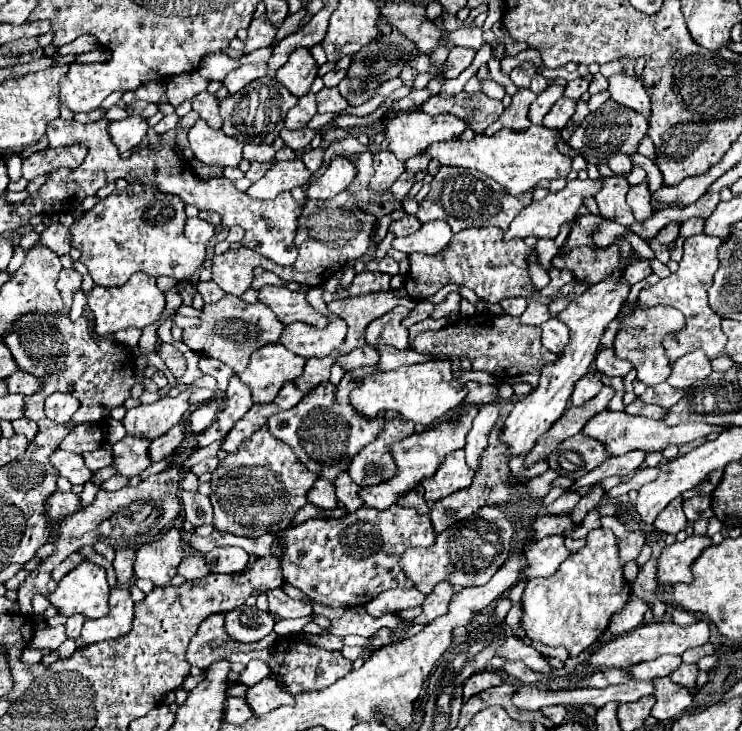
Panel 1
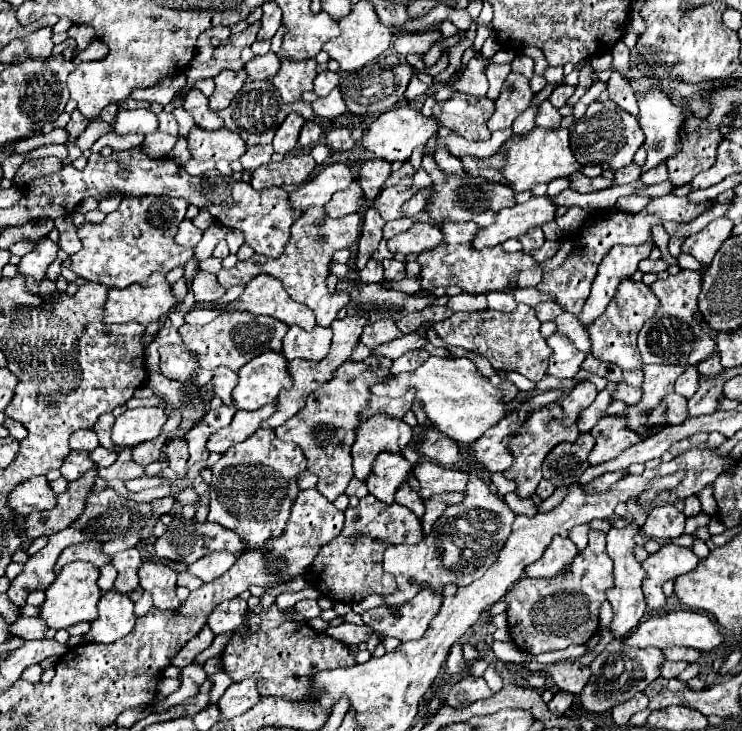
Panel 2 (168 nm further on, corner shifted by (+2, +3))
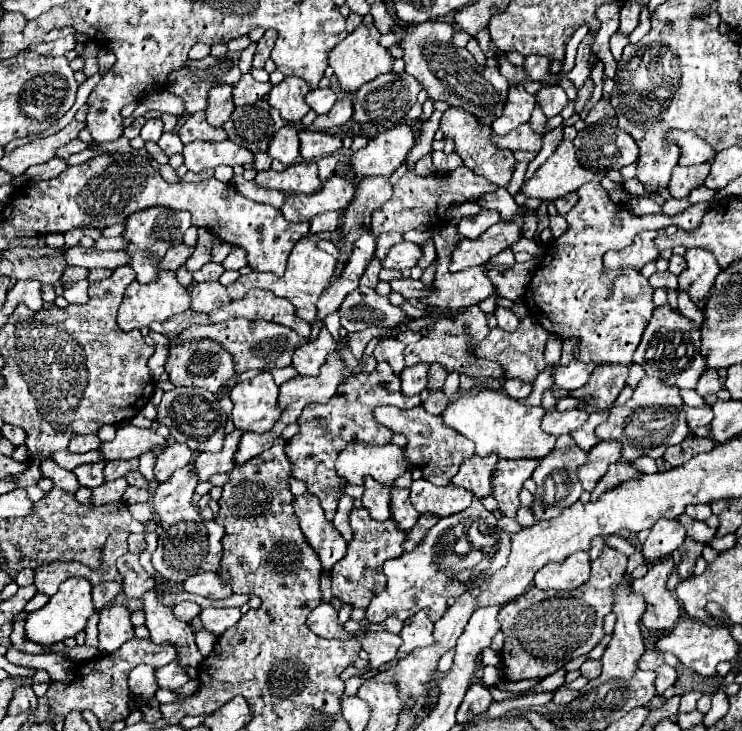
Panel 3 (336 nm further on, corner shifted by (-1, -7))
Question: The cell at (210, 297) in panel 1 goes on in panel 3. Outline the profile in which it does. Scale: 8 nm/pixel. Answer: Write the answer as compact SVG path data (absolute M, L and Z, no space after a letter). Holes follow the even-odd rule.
M218 281L194 283L190 295L192 295L190 307L200 313L212 313L212 311L220 309L222 305L230 303L230 295L226 293L226 287L220 285Z

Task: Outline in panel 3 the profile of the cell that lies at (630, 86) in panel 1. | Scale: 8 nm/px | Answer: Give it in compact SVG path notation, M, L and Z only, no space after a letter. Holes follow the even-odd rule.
M670 131L668 139L672 143L678 143L682 147L680 155L680 165L698 165L698 163L708 163L714 159L716 151L694 131Z

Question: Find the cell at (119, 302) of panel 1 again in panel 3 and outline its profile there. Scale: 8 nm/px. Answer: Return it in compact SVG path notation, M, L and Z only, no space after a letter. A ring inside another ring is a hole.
M164 271L154 283L138 283L132 281L130 287L124 293L124 301L118 309L118 325L122 331L132 331L132 329L140 329L146 327L154 321L166 321L174 315L184 313L190 307L190 293L184 285L178 283L176 273L174 271Z

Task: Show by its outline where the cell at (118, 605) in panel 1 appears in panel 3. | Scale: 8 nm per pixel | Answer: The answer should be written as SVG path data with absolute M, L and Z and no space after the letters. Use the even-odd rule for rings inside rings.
M108 605L100 611L98 623L98 649L108 655L120 649L128 639L134 637L134 625L130 623L130 611L122 605Z

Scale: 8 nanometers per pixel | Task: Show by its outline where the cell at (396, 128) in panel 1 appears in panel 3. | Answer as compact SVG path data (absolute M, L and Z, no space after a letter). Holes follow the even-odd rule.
M398 125L386 133L376 135L368 145L356 151L350 159L352 171L362 177L390 177L406 159L414 145L414 131L408 125Z

